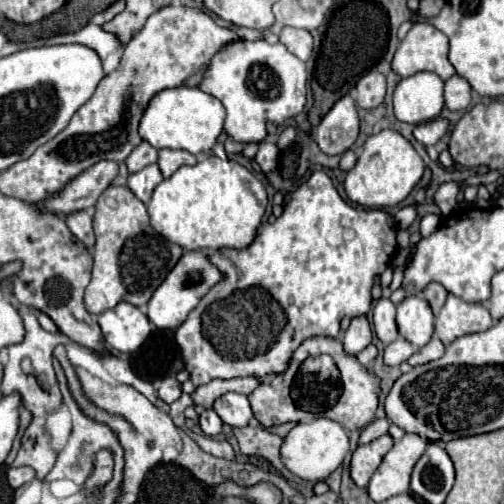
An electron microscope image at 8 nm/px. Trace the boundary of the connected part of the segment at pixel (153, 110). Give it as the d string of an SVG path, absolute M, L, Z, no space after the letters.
M177 86L159 92L149 102L139 124L139 134L143 140L147 140L151 146L159 150L169 148L169 150L187 150L191 154L201 154L209 152L215 146L217 138L223 132L223 120L225 120L225 108L215 96L199 88Z

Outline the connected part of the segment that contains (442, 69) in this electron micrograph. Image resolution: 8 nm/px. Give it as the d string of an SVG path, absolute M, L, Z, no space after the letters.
M417 22L399 44L391 66L403 78L429 70L443 80L449 80L455 74L455 68L447 60L447 50L447 36L443 32L429 22Z

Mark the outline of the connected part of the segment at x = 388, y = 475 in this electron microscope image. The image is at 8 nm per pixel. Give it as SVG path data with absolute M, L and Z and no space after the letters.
M405 434L399 442L395 442L367 486L371 500L383 502L395 494L409 492L411 470L423 456L425 448L427 442L421 440L417 434Z

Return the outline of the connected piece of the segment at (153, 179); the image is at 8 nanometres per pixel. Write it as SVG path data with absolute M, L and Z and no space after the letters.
M149 164L147 168L139 170L139 172L133 172L129 174L129 180L127 180L127 186L131 188L131 192L141 200L141 202L149 202L155 186L163 180L161 172L159 172L159 166L157 164Z

